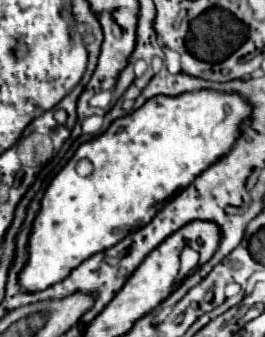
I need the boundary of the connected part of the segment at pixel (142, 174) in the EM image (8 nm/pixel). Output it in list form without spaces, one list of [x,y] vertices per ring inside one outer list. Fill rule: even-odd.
[[[201,89],[177,97],[157,95],[137,111],[115,119],[103,135],[83,143],[69,159],[69,163],[49,183],[41,199],[41,209],[33,221],[29,235],[29,259],[25,261],[17,277],[21,291],[35,293],[63,281],[85,259],[113,247],[131,231],[147,225],[161,209],[161,203],[187,187],[201,171],[205,171],[233,147],[235,139],[239,137],[239,125],[249,115],[249,103],[235,93]],[[79,159],[89,159],[93,163],[93,173],[89,177],[77,175],[75,165]]]

